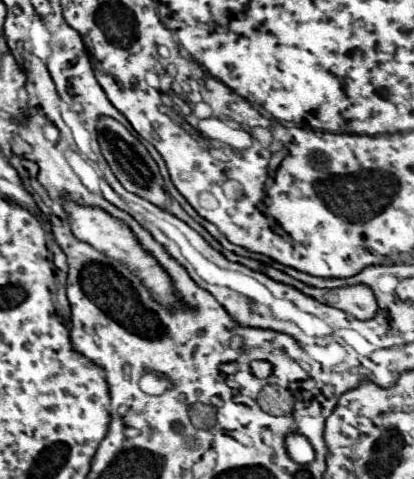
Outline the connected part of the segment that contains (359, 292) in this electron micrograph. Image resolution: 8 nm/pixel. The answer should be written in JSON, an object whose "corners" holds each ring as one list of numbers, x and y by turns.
{"corners":[[267,269,267,275,273,281,281,281,285,285,291,285,297,291,301,291,325,305,341,309,361,321,367,321,369,317,375,317,375,313,377,313,375,295,367,285,351,285,351,287,339,287,339,289,315,289,315,287,307,287,307,285,291,279,289,275,275,271,275,269]]}

